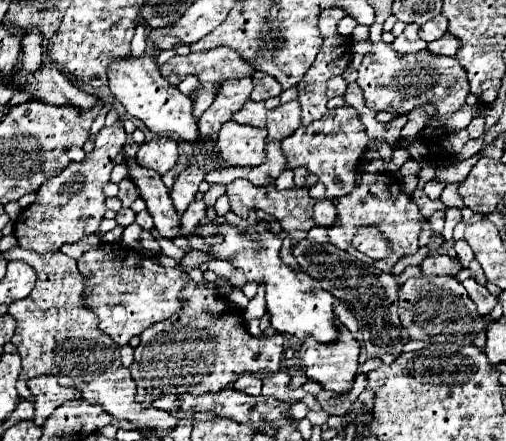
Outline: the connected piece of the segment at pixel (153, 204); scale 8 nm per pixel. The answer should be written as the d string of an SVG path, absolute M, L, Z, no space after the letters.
M126 159L128 163L128 177L136 183L140 197L146 201L146 209L154 219L156 229L160 231L162 237L178 237L178 227L180 227L180 217L176 215L176 209L170 201L168 189L162 183L160 175L150 169L142 169L134 159Z

